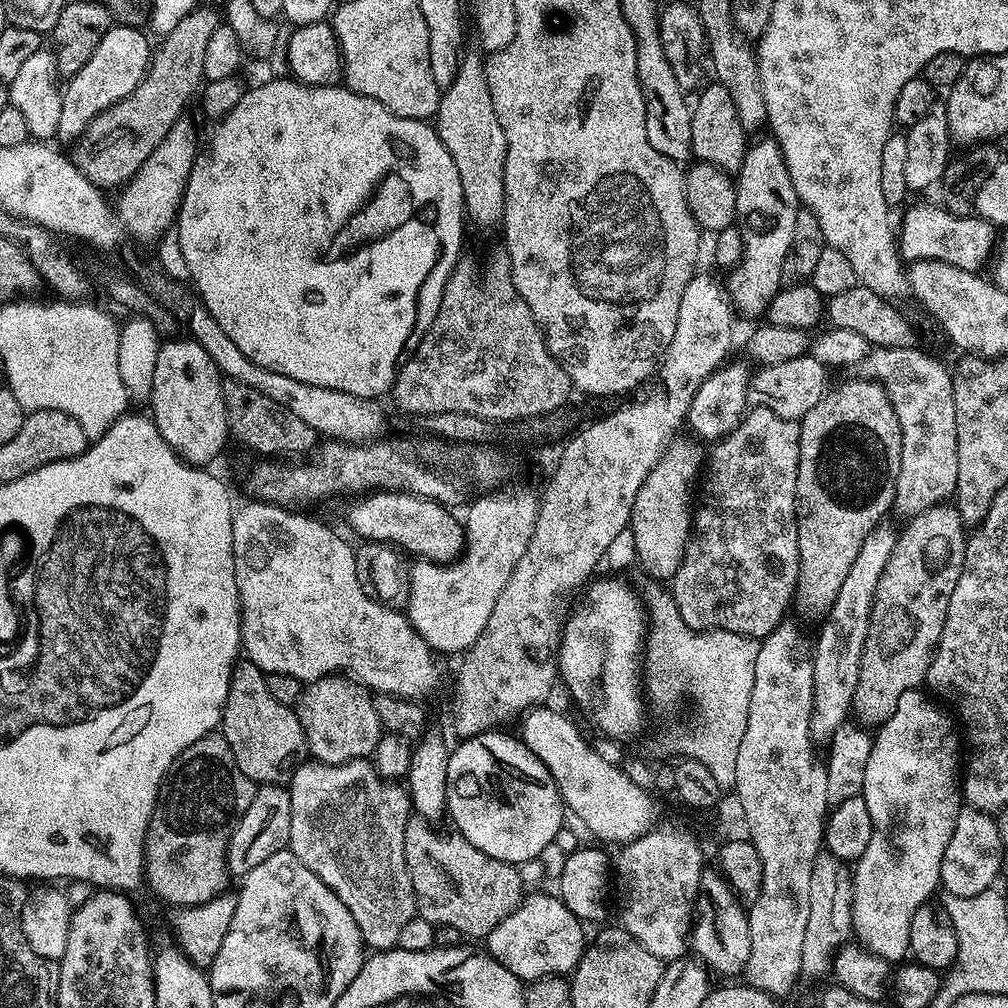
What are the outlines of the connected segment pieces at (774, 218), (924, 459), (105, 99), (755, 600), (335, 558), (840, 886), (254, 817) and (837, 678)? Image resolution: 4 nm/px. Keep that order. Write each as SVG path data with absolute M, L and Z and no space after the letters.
M774 138L760 140L757 144L747 145L744 161L739 172L735 173L736 182L736 219L744 243L744 255L739 264L731 269L732 277L726 280L726 291L731 299L732 307L744 316L763 317L768 311L770 302L780 291L780 279L790 256L792 239L794 238L794 222L802 210L800 199L796 196L794 182L790 182L790 170L786 170L786 162L782 158L780 144Z
M919 347L878 348L869 351L862 365L863 375L875 380L884 388L898 414L898 426L902 426L902 462L896 487L895 511L905 512L905 517L917 516L936 504L951 501L958 482L958 438L956 437L956 407L954 406L953 375L938 361L919 352Z
M113 26L98 42L98 50L90 54L90 62L78 70L63 85L61 98L62 112L59 115L56 136L59 139L75 142L87 130L93 119L110 108L122 102L138 82L148 73L150 63L150 44L143 36L140 28Z
M751 407L749 412L745 415L744 419L741 420L740 425L733 430L733 432L723 437L715 445L716 448L712 452L712 457L707 457L706 468L708 464L708 473L703 473L702 476L702 488L704 484L704 493L699 493L698 496L698 507L695 509L693 518L692 518L692 535L688 538L688 545L684 551L684 557L682 562L678 566L678 570L673 574L670 581L670 591L674 602L678 606L678 614L682 614L682 622L686 622L686 626L690 626L696 632L712 632L716 628L721 628L727 632L733 632L734 634L742 634L743 636L751 636L753 638L763 638L769 636L773 630L776 629L780 624L785 623L786 616L784 616L784 611L787 608L790 608L790 605L793 603L794 597L796 595L796 579L800 577L800 555L798 554L798 526L796 525L796 483L798 482L798 450L800 449L800 425L797 421L787 420L786 418L778 418L772 410L768 410L765 407Z
M247 502L235 509L232 514L232 537L234 538L234 564L236 581L240 590L240 628L242 639L242 652L247 659L254 662L265 674L290 674L290 678L298 678L305 682L320 680L324 676L333 674L347 674L357 684L376 694L385 696L401 696L404 700L419 701L420 696L428 696L436 688L440 680L440 668L436 665L437 653L424 641L422 634L414 630L414 626L403 611L387 604L380 604L374 598L362 590L358 583L358 566L356 565L356 548L348 545L334 529L312 516L303 516L300 510L279 508L276 504L261 504L259 502Z
M827 850L816 855L810 874L810 918L806 922L806 938L802 941L801 973L807 976L829 975L837 948L853 939L852 930L852 873L847 863Z
M282 784L259 785L254 794L254 802L246 806L246 814L236 823L236 828L228 837L226 862L228 871L233 877L242 878L254 866L262 866L270 854L278 854L288 848L290 838L290 794Z
M887 526L876 528L868 535L866 542L862 542L862 550L858 550L858 558L854 558L854 566L850 566L850 574L846 574L842 582L842 590L838 590L838 598L834 598L834 606L819 625L821 628L820 637L816 640L816 653L810 656L814 674L814 706L810 718L813 741L831 741L833 734L851 713L852 699L858 690L862 650L868 637L874 594L886 564L890 562L897 535L895 527L892 529Z

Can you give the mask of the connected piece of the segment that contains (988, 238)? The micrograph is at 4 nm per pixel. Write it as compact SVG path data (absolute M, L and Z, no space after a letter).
M916 204L910 207L902 220L902 228L898 230L898 247L905 261L942 261L975 273L989 263L997 242L995 225L977 216L956 216L940 204Z

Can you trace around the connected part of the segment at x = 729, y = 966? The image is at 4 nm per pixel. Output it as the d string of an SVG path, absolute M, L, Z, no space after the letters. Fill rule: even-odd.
M704 870L701 874L701 884L699 891L699 899L694 905L694 923L691 926L690 948L694 953L695 959L699 960L709 973L720 976L732 976L728 978L736 978L736 976L745 971L748 967L748 959L750 958L750 926L748 925L748 913L745 905L739 896L733 892L728 881L724 879L719 871Z

